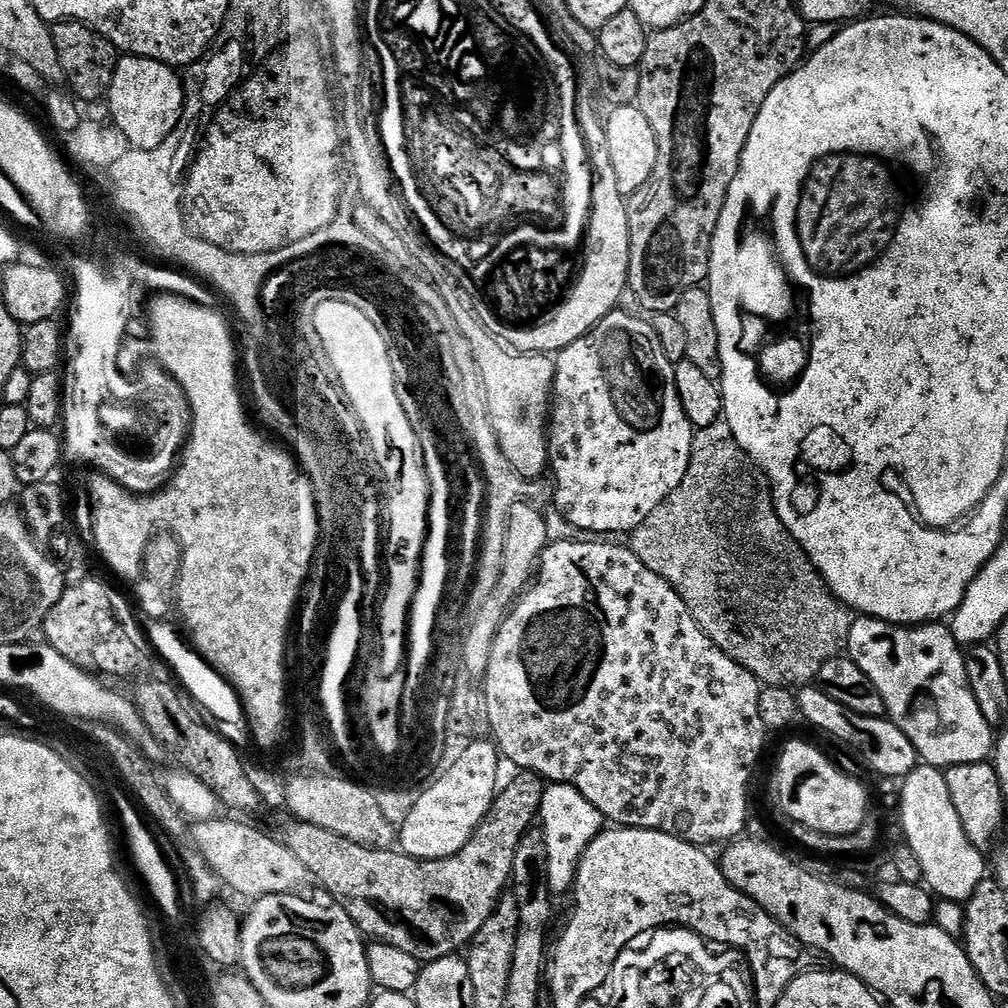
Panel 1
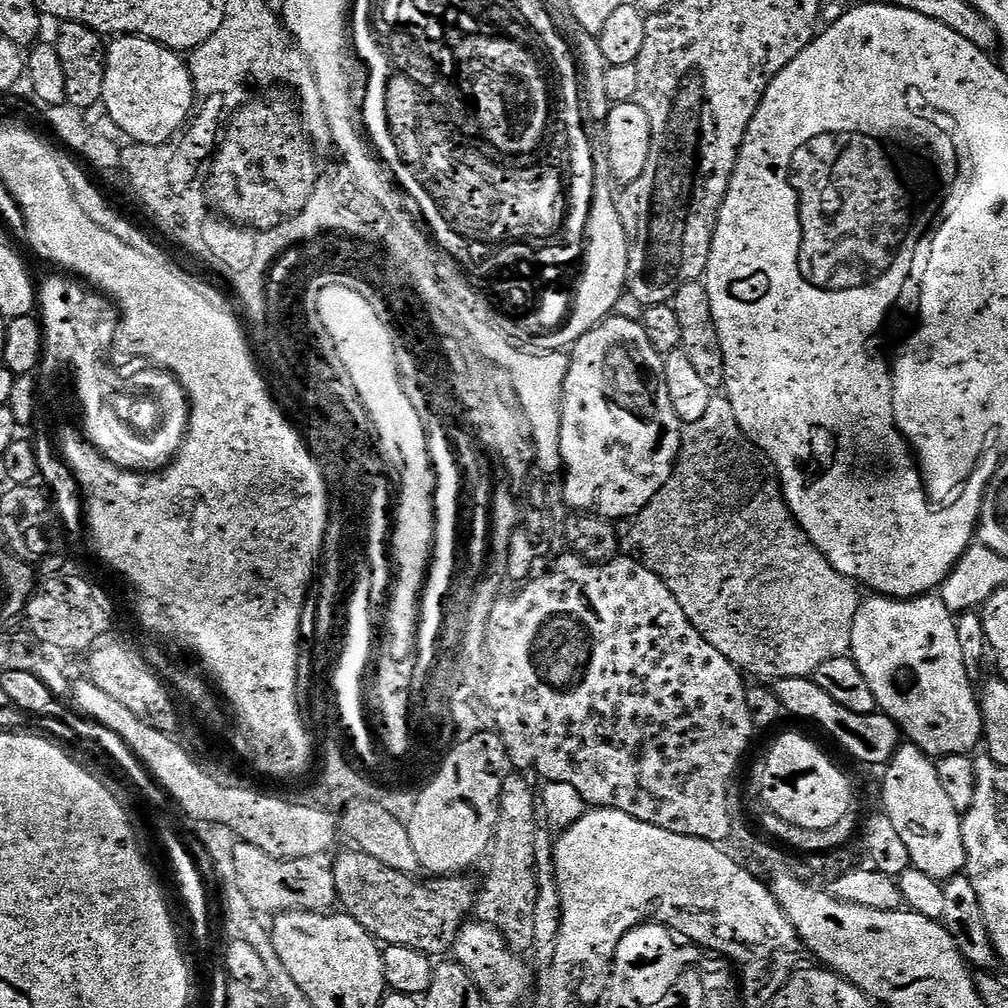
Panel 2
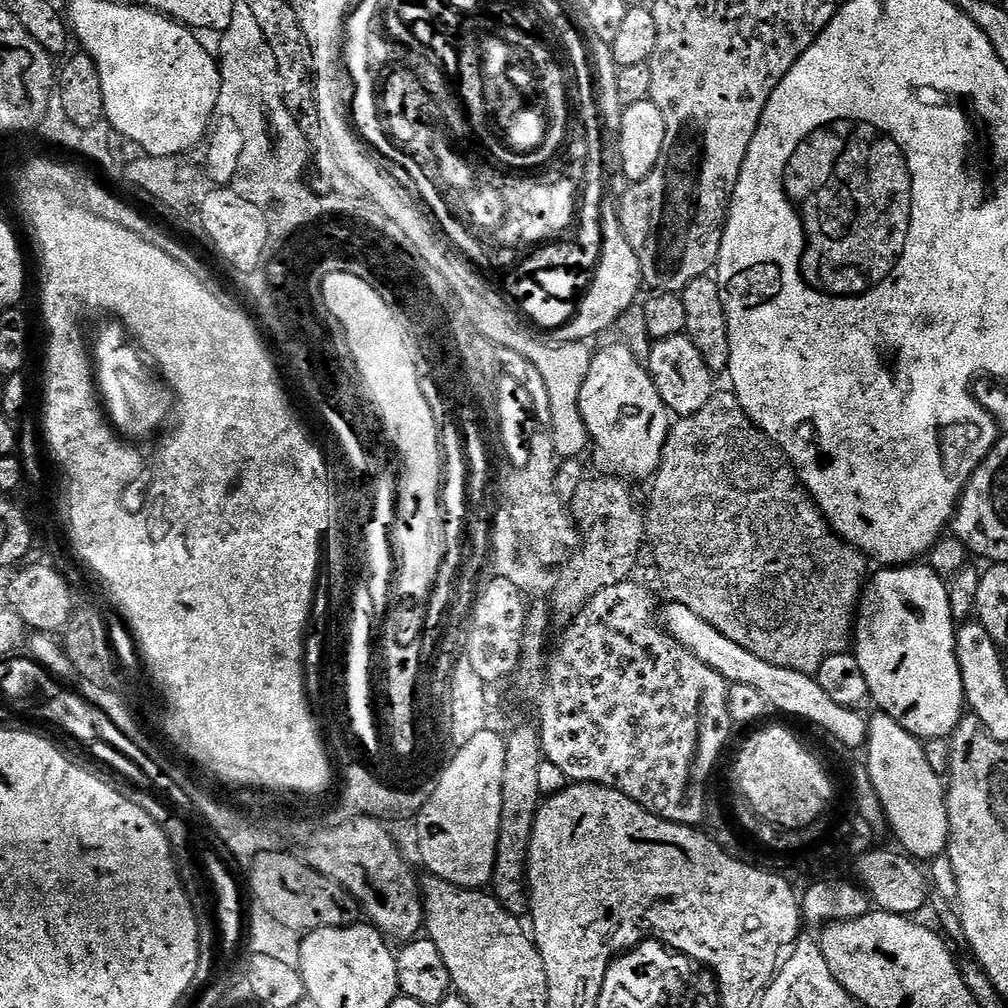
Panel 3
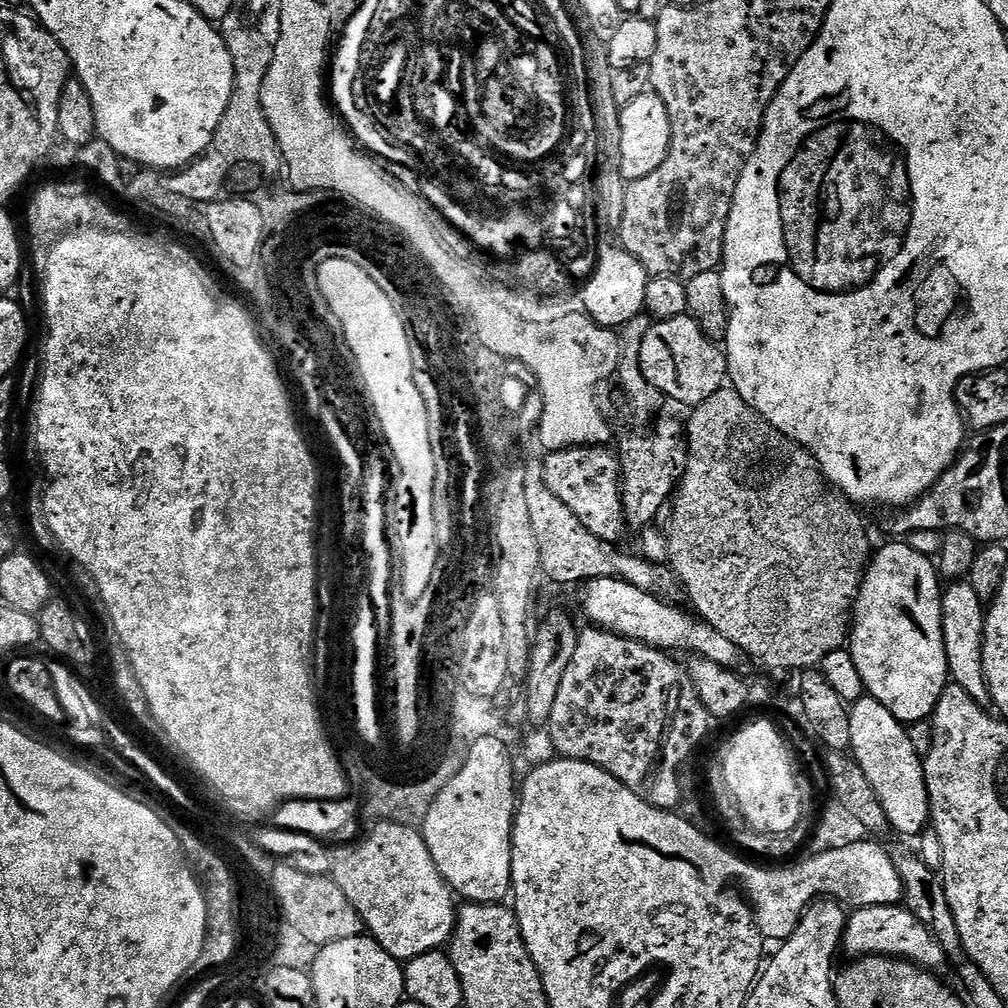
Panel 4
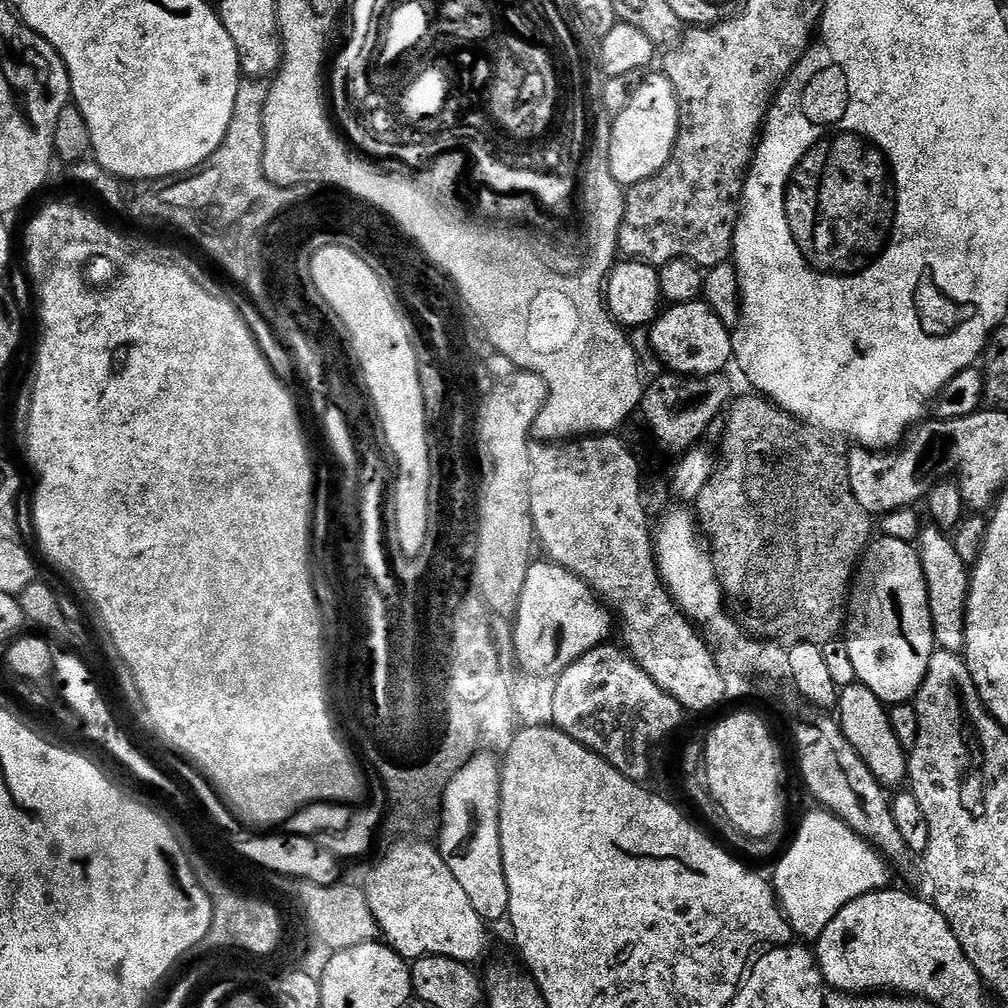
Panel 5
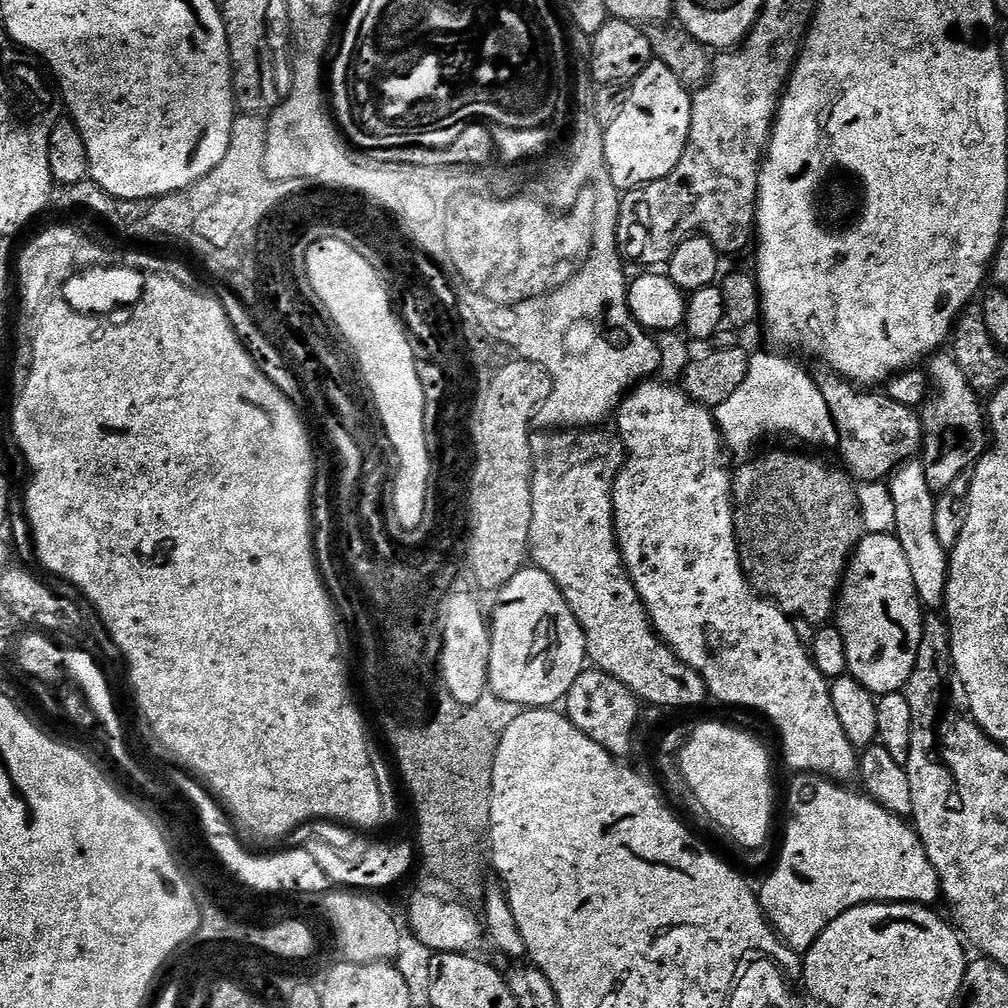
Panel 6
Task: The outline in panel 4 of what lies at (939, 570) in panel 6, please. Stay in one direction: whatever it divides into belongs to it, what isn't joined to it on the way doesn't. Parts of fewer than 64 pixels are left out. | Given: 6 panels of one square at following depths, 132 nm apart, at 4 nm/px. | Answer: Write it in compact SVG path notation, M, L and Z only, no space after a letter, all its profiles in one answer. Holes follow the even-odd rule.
M952 582L943 589L940 605L942 606L942 634L946 646L946 662L951 683L962 686L974 702L988 706L992 704L992 695L988 692L988 683L982 666L982 646L984 645L985 601L974 594L974 586L967 582Z

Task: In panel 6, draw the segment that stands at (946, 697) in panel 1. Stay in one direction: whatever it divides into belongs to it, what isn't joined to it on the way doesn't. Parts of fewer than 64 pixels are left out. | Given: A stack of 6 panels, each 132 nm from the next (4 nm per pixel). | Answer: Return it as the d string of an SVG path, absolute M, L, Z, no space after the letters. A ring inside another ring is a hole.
M867 533L844 569L842 591L834 613L835 627L846 642L850 675L877 697L901 691L918 662L925 615L902 542L894 534Z

